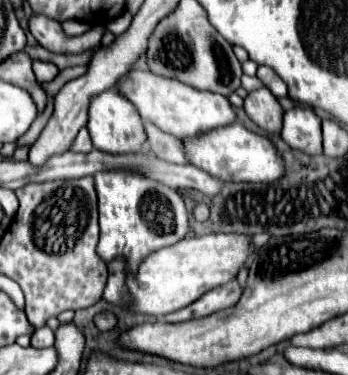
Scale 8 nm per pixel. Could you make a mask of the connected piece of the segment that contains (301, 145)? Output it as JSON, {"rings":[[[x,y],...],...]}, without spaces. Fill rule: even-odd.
{"rings":[[[296,105],[284,113],[282,139],[306,155],[322,153],[322,119],[312,107]]]}

